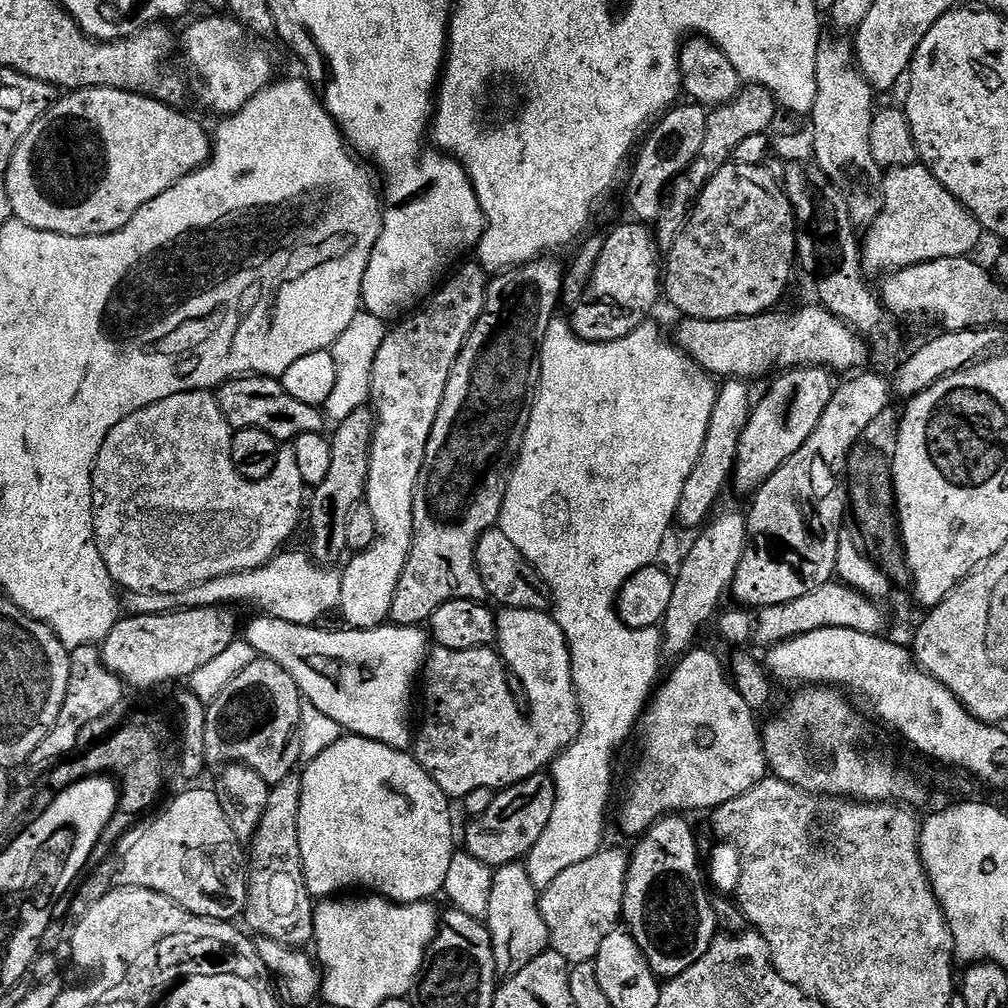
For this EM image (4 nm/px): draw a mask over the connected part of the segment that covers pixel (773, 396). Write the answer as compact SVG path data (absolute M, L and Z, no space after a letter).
M789 368L781 371L775 377L776 382L772 389L761 400L759 397L755 401L750 422L740 436L734 484L745 488L748 494L755 493L768 477L773 476L794 454L798 454L798 450L802 450L806 438L810 438L810 434L814 434L818 422L822 422L822 414L826 410L826 406L830 406L830 398L834 391L832 379L834 379L833 373L827 368Z

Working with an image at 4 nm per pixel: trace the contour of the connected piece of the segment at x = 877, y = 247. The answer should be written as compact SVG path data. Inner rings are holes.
M917 162L887 169L884 178L884 205L878 218L862 236L862 263L865 273L887 274L898 268L938 258L954 258L975 253L982 229L968 211L934 178L929 168Z

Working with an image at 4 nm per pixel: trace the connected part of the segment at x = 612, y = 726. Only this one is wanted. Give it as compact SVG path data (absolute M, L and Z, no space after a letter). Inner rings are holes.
M553 318L550 322L550 330L546 330L544 345L540 351L540 390L536 394L536 401L530 414L530 426L526 426L526 438L520 451L520 459L516 461L512 469L512 477L508 479L506 498L502 502L502 514L500 515L499 528L518 550L538 570L538 574L548 585L551 595L554 597L554 615L558 626L566 634L568 648L572 651L572 676L575 678L576 693L580 699L580 714L582 727L578 738L568 745L550 765L550 774L556 783L556 802L554 814L550 820L550 826L542 832L542 838L538 838L535 846L529 850L526 857L526 867L530 874L530 880L534 882L537 890L543 890L567 870L569 866L575 866L577 862L586 862L586 858L594 858L601 848L605 847L604 840L604 815L608 812L608 799L612 796L612 767L616 764L616 751L628 740L632 731L637 731L642 717L646 711L646 705L653 695L658 684L660 672L660 656L662 657L662 632L659 627L654 628L631 628L620 621L616 613L616 600L620 596L622 586L638 570L651 568L657 563L660 551L664 548L664 539L668 536L668 527L673 527L678 510L678 502L682 498L682 490L702 454L702 446L706 442L706 430L710 426L710 414L714 410L718 384L709 373L693 366L686 359L679 348L668 344L660 337L660 328L655 322L643 324L637 332L630 333L621 340L611 340L595 344L586 342L574 334L571 323L567 319Z

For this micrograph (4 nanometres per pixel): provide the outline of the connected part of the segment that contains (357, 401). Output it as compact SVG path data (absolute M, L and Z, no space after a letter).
M361 310L332 346L330 351L335 360L337 381L334 382L333 393L322 406L329 421L340 423L371 401L374 358L377 357L387 333L385 321Z

